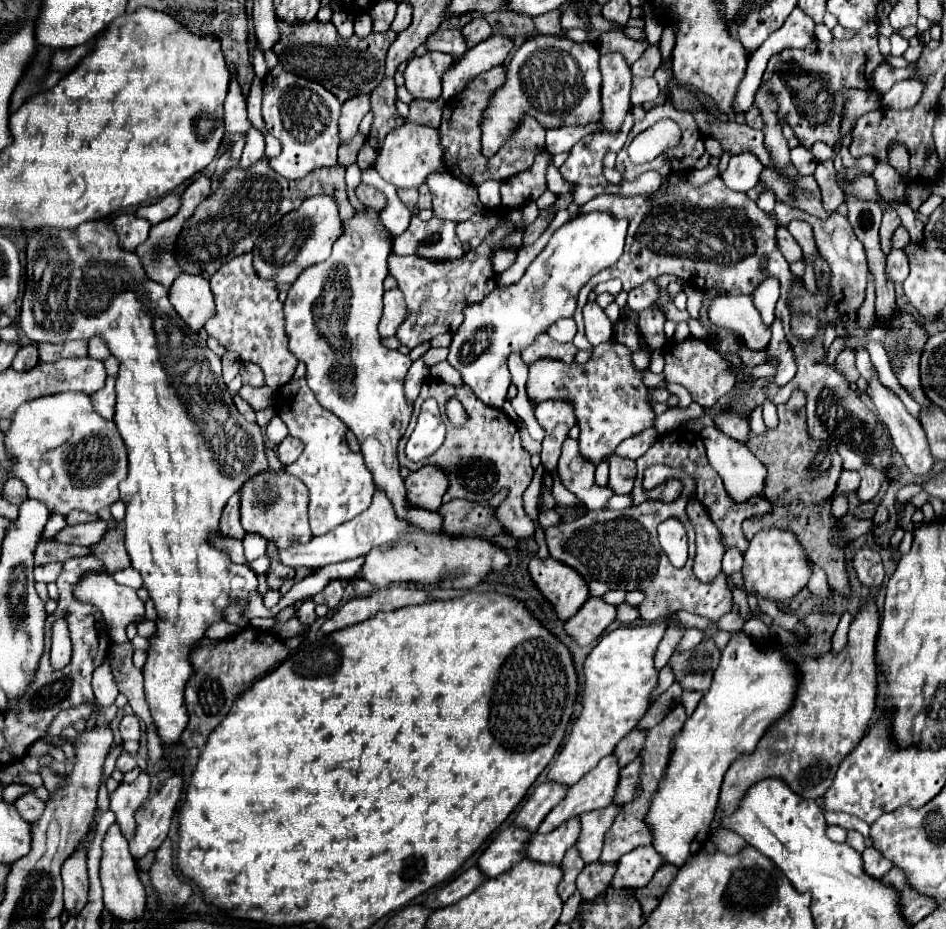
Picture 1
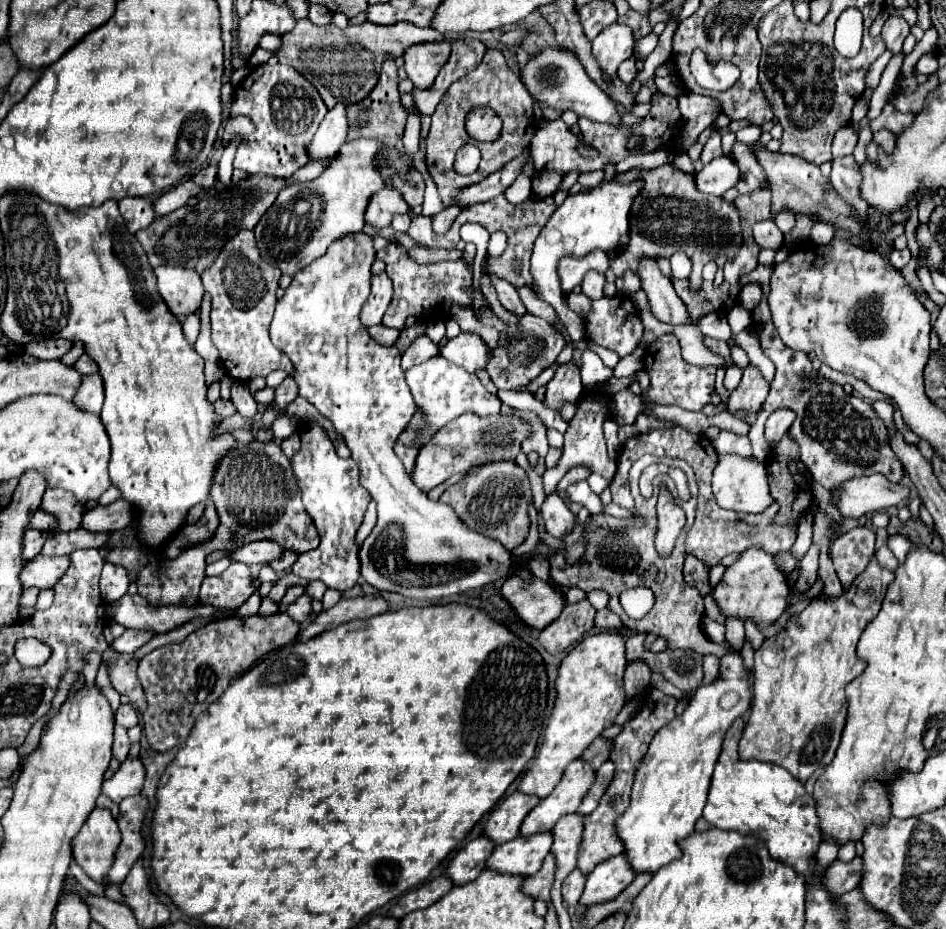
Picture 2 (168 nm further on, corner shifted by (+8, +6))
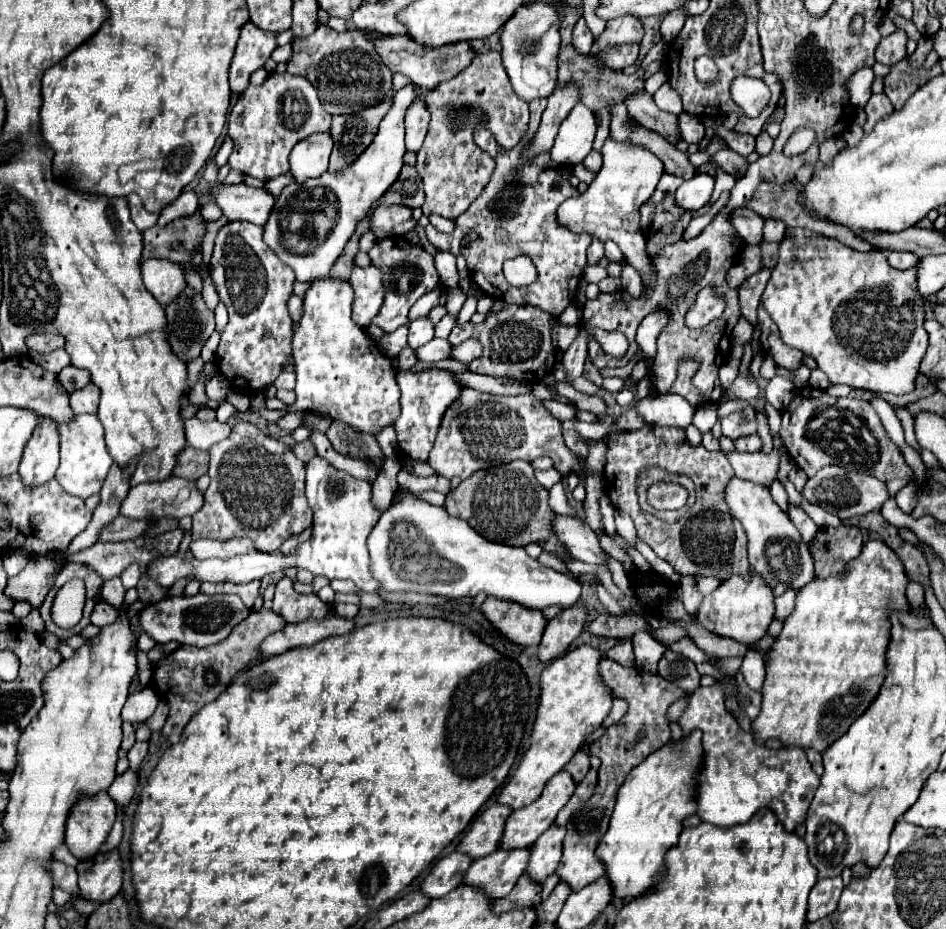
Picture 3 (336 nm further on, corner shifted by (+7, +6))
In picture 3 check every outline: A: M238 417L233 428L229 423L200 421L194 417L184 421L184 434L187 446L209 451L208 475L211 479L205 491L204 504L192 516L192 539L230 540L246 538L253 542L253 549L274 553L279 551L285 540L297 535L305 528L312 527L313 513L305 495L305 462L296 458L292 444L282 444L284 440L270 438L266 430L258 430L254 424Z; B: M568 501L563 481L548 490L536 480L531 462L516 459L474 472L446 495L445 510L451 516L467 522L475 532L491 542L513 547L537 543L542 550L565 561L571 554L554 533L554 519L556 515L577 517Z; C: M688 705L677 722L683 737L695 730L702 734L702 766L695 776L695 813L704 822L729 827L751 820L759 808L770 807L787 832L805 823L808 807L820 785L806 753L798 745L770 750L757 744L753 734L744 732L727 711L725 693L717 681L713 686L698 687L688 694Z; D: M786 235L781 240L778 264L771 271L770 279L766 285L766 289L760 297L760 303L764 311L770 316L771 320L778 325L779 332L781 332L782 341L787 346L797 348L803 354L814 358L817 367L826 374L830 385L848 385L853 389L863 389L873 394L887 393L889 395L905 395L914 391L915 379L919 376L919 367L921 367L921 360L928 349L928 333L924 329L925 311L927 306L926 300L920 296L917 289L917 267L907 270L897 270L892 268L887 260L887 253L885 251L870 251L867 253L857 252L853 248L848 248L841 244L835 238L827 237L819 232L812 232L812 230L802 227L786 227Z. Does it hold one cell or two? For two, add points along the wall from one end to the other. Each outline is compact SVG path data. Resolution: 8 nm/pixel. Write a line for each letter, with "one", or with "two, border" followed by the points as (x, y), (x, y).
A: two, border (232, 428), (223, 439), (217, 441), (209, 450)
B: two, border (549, 490), (548, 505), (556, 514)
C: one
D: one

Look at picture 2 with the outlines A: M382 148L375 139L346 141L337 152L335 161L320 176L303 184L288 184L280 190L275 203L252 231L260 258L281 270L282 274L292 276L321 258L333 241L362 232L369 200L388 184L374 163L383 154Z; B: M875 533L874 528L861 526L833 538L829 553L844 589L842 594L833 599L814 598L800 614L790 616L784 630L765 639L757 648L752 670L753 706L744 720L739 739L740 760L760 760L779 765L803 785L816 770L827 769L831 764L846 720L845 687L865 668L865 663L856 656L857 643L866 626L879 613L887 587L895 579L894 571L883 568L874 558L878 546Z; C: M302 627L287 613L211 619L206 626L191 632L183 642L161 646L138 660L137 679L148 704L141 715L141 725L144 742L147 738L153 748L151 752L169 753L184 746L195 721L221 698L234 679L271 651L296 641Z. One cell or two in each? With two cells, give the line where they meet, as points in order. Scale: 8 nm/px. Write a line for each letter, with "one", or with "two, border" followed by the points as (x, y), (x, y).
A: one
B: two, border (873, 556), (862, 572), (844, 591)
C: one

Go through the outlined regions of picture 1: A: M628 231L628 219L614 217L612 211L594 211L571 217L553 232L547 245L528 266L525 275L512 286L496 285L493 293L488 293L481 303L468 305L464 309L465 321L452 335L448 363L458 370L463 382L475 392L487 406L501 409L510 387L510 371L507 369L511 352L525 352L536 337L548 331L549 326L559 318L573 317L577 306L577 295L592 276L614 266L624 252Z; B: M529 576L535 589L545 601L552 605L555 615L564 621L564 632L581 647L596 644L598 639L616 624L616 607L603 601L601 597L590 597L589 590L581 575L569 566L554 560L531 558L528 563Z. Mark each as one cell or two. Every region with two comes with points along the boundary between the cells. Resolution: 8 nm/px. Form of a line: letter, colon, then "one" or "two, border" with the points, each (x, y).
A: one
B: two, border (590, 597), (571, 617), (564, 621)

